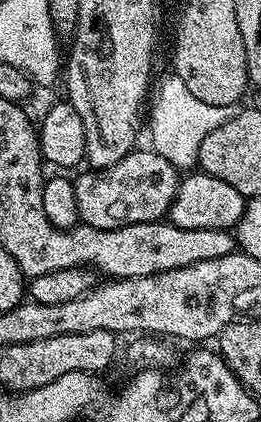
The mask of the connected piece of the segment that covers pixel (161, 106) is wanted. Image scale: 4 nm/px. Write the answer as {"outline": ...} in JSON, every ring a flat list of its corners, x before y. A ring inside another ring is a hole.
{"outline":[[168,76,160,84,159,91,157,90,158,86,149,106,149,118,151,114,150,149,165,156,165,160,169,160,169,164,173,164,176,170,190,171,199,157,201,140,205,140,205,136,209,136,213,128,221,128,221,124,231,119,232,107,210,106,202,100,197,100,197,96,193,96,193,92,189,92,189,88,185,88,185,84,181,84,181,80,174,76]]}

